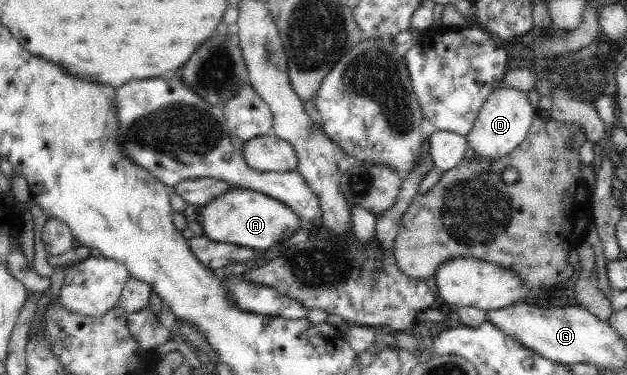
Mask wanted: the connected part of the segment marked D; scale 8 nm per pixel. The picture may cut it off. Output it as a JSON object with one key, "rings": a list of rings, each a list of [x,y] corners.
{"rings":[[[500,83],[500,87],[492,91],[492,94],[488,96],[488,100],[484,102],[471,130],[468,132],[468,135],[465,136],[467,150],[470,149],[475,157],[482,159],[482,161],[500,160],[510,154],[510,152],[514,152],[526,139],[535,116],[535,110],[533,110],[533,107],[530,105],[529,96],[526,92],[512,90],[512,88],[501,88]]]}

